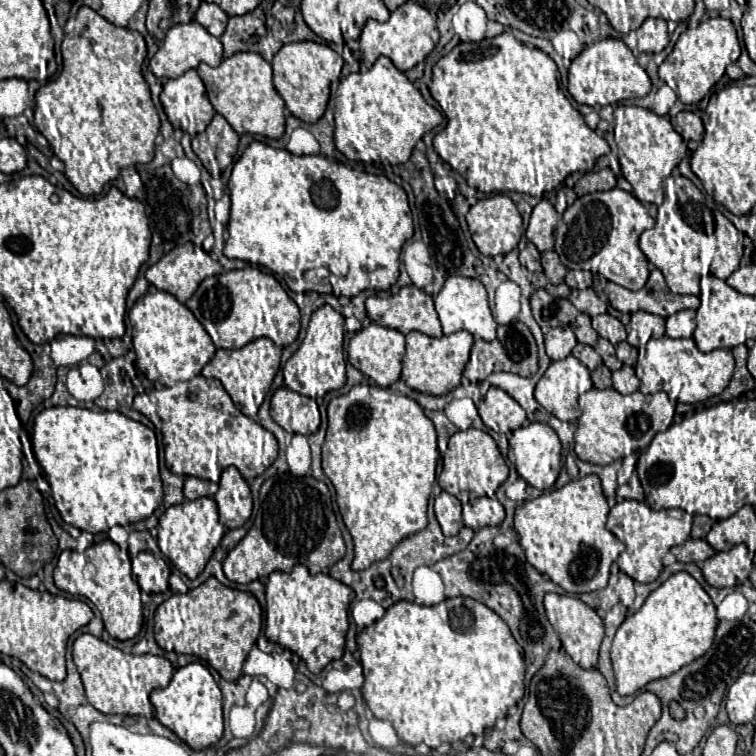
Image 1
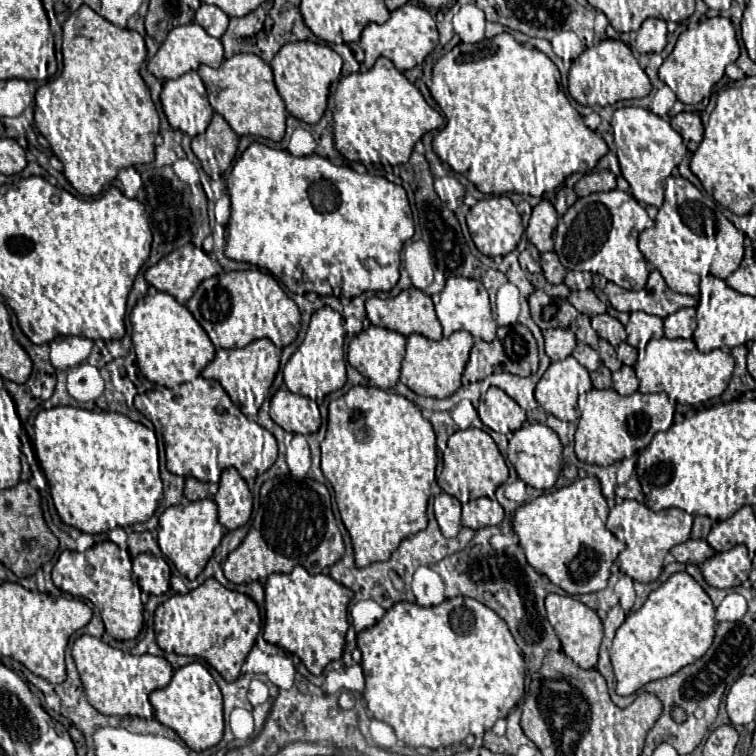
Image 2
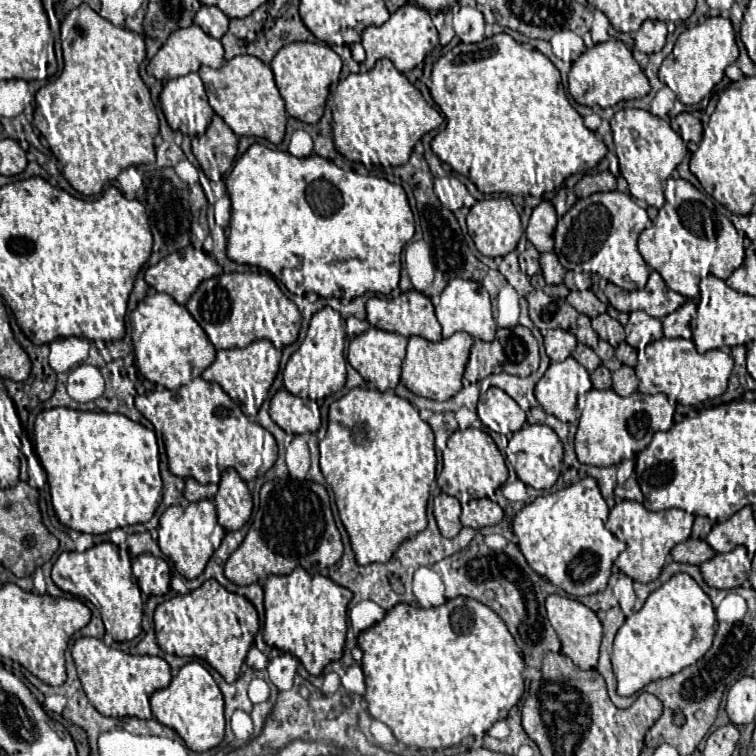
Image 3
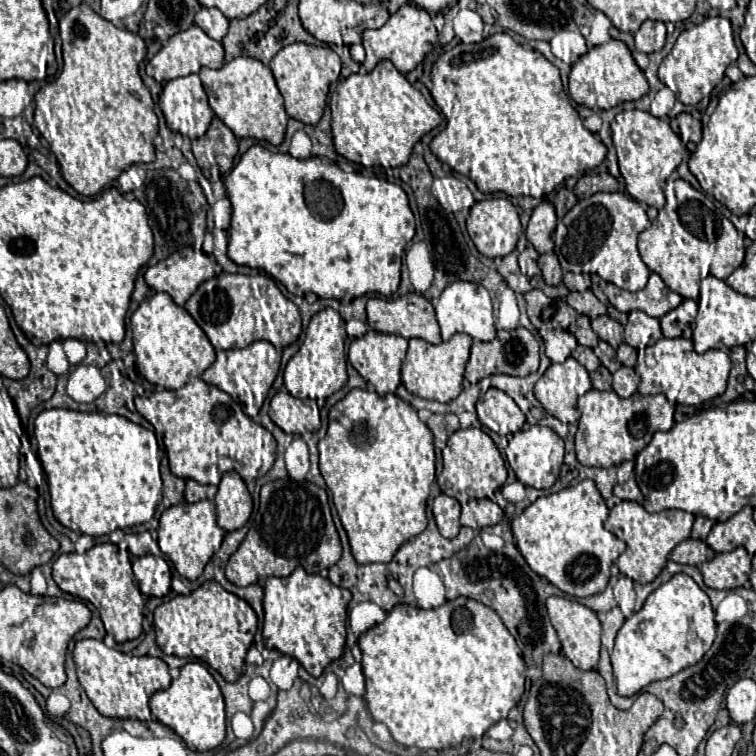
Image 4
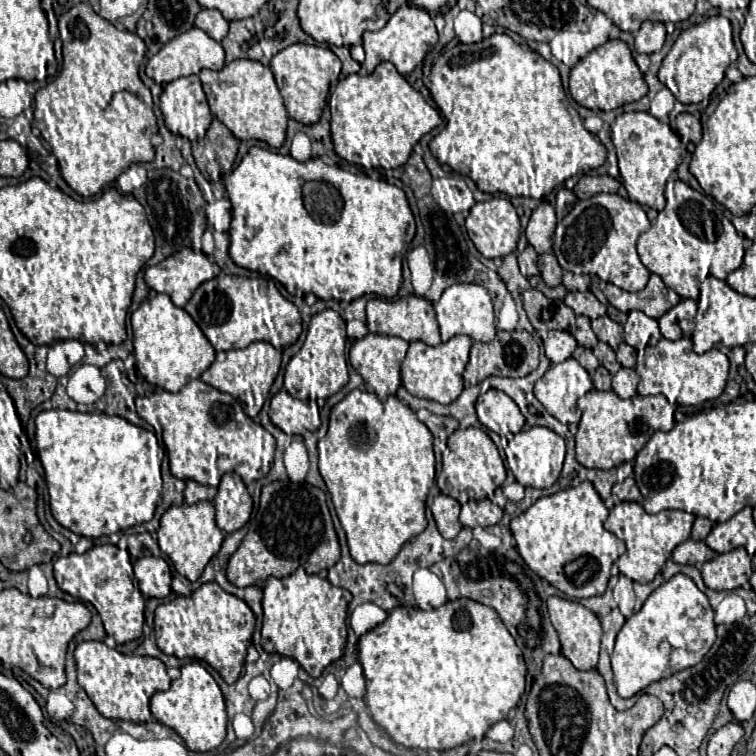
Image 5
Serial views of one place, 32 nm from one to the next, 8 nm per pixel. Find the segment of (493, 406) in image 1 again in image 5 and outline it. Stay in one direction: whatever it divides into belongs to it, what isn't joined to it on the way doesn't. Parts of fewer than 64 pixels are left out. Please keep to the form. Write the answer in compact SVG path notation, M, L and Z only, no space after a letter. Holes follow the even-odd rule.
M490 388L486 394L478 398L476 412L478 412L480 424L501 437L500 449L502 452L508 445L507 434L520 432L522 426L526 424L516 402L508 394L494 390L494 388Z

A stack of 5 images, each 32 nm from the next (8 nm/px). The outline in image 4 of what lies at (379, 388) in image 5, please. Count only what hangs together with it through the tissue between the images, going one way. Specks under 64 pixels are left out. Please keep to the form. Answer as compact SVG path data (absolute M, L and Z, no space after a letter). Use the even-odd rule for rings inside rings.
M368 330L364 336L354 338L350 342L348 348L348 360L350 364L358 370L358 374L376 388L376 392L380 396L394 392L400 384L400 364L406 356L406 348L408 348L408 340L396 334L384 334L384 332L376 332L376 330Z

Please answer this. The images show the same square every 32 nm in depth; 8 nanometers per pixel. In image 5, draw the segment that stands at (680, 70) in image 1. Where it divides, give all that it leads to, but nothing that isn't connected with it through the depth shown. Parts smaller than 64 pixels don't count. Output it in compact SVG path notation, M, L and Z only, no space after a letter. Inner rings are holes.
M714 16L704 20L702 24L696 24L688 30L684 30L668 56L662 60L662 66L658 70L658 78L664 86L670 88L670 92L676 96L682 104L696 104L702 102L712 94L712 90L722 82L724 70L736 62L738 52L732 40L732 26L728 18Z

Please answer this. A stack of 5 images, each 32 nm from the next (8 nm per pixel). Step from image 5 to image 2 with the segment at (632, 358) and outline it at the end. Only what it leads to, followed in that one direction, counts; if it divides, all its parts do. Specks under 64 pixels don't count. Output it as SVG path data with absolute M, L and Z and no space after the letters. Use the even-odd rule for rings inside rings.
M622 342L622 344L616 348L616 352L618 352L618 360L620 360L622 364L626 364L626 366L634 366L634 364L636 364L638 352L636 352L636 348L632 348L628 342Z

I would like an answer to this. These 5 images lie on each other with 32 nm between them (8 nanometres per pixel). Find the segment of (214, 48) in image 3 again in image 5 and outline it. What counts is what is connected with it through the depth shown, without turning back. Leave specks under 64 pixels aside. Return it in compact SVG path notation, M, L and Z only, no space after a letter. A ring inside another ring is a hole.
M194 26L188 32L182 32L176 38L172 38L168 44L164 44L162 50L148 60L146 74L158 84L168 84L176 78L198 74L202 68L220 70L222 66L224 66L224 48L220 46L220 42L212 40L206 32L202 32L200 28Z

